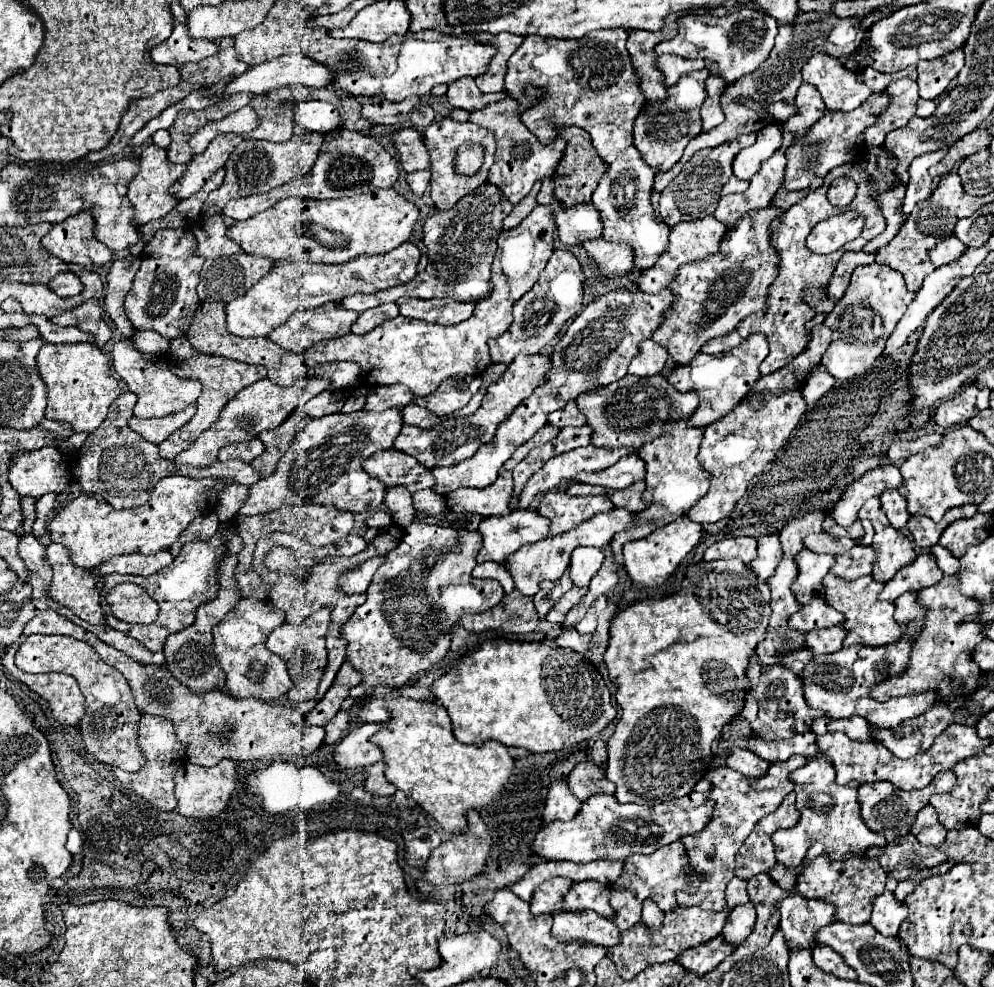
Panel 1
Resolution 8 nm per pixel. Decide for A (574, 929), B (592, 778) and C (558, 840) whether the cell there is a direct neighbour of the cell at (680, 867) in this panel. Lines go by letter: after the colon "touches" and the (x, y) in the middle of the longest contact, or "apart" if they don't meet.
A: touches (614, 925)
B: apart
C: touches (654, 851)

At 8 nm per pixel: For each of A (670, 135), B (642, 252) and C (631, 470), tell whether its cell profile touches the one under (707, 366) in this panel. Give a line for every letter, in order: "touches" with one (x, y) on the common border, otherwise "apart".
A: apart
B: apart
C: apart

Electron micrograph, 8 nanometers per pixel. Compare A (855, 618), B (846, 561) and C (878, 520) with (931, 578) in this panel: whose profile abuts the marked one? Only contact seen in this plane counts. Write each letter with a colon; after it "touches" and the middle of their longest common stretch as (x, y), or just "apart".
A: touches (881, 598)
B: apart
C: touches (900, 569)

